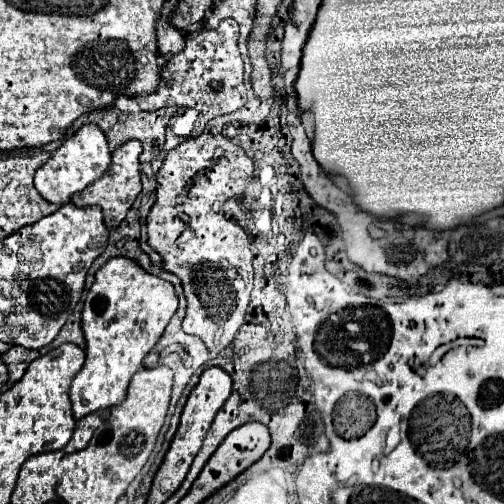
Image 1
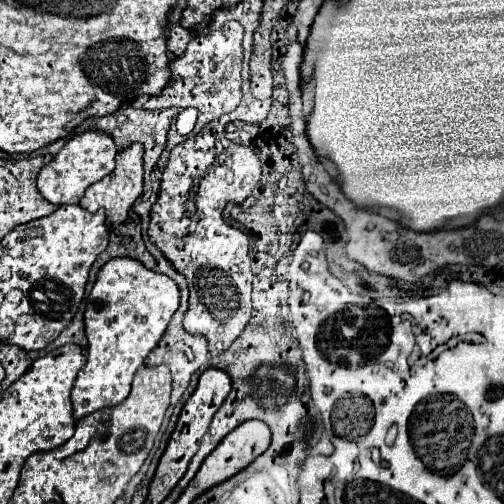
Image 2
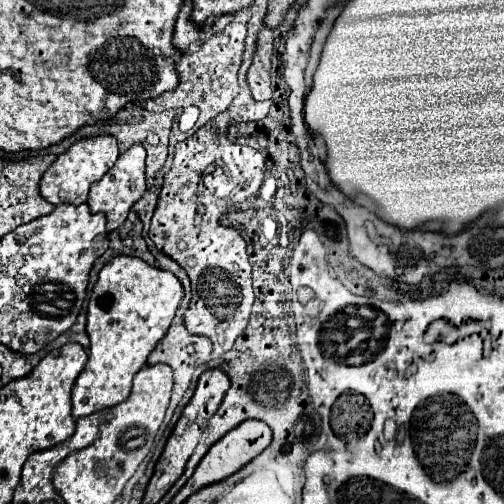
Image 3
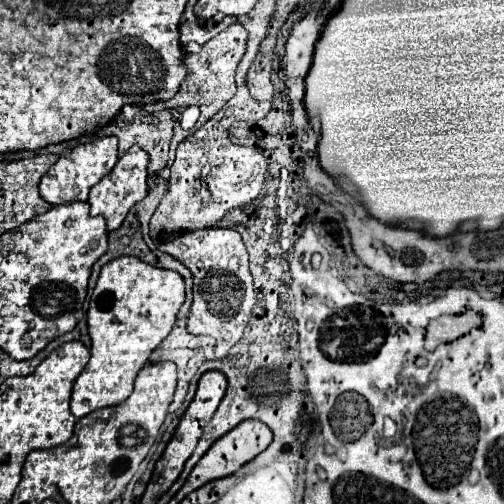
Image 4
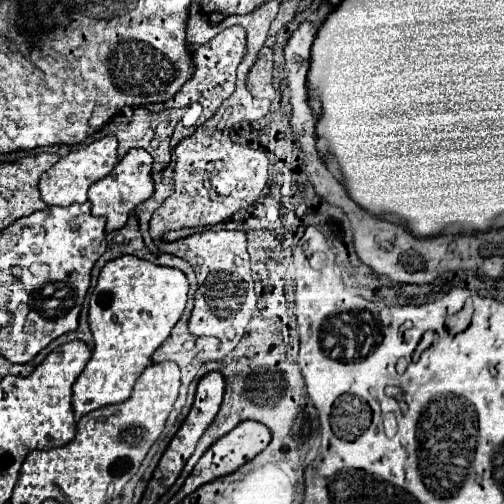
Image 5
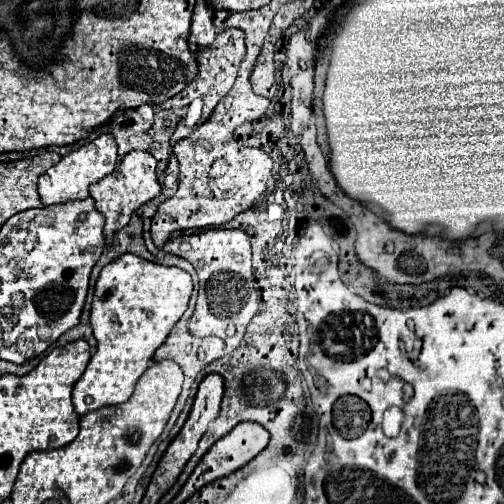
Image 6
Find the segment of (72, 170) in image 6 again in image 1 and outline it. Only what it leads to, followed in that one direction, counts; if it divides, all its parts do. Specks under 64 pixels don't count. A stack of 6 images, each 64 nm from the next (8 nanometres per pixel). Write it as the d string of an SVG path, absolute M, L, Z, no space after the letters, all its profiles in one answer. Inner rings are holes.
M84 124L74 136L70 136L50 158L36 170L34 188L52 204L68 204L74 194L98 180L110 168L110 148L104 132L96 124Z

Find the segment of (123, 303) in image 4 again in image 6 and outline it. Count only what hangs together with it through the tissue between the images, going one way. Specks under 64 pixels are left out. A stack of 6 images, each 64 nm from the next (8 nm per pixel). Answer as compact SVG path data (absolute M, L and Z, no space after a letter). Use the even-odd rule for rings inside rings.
M124 254L102 268L90 310L90 326L98 346L72 392L78 416L102 406L122 404L132 396L134 384L148 368L152 354L164 344L174 324L186 312L190 294L192 280L188 272L154 264L134 254Z

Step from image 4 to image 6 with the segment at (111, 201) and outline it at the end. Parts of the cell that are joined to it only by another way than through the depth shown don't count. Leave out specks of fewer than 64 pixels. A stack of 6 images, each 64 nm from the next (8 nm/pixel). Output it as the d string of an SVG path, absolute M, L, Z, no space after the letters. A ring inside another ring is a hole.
M144 150L128 152L112 174L90 186L90 196L96 202L96 210L106 218L106 226L104 226L106 232L116 232L124 228L130 216L134 214L134 210L146 204L148 200L156 198L158 194L160 194L160 184L156 178L156 160L150 152Z

